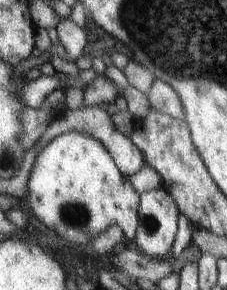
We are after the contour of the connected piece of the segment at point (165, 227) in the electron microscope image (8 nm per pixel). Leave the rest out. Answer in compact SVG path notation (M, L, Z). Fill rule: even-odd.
M163 187L139 195L134 242L138 251L153 259L171 256L179 215L173 198Z

